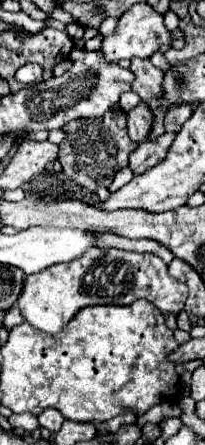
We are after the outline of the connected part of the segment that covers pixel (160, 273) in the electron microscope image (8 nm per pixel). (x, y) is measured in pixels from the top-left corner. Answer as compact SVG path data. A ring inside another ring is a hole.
M91 249L91 251L87 251L87 255L81 255L79 259L73 259L71 263L63 263L63 265L59 263L59 267L47 267L47 271L27 275L17 307L29 325L33 325L35 329L45 331L45 333L63 331L63 327L67 327L67 323L77 315L77 311L83 307L89 307L89 305L131 305L137 299L147 299L163 313L169 311L169 313L177 315L185 305L187 285L173 279L167 273L167 265L156 257L158 256L151 253L140 254L121 251L121 249L107 249L107 251Z

